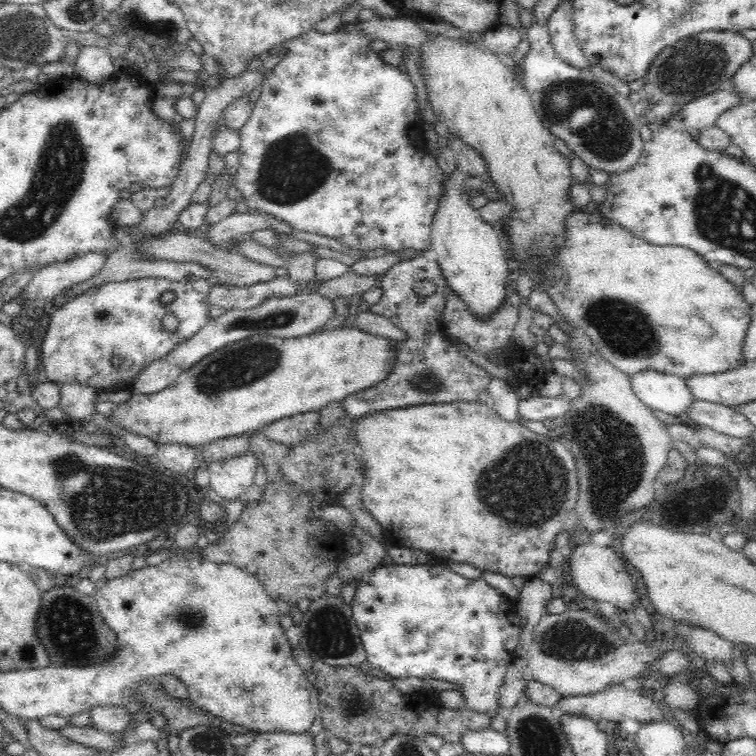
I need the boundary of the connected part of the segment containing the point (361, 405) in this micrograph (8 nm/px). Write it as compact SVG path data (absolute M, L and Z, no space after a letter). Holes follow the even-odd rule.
M420 256L404 259L381 275L380 288L383 294L376 304L371 305L370 312L388 318L406 336L401 341L395 341L394 366L390 374L386 374L386 378L343 398L343 406L350 418L359 418L374 410L421 404L476 402L480 394L487 390L491 374L474 365L444 338L440 318L444 310L446 282L439 264ZM419 280L434 282L434 294L424 298L417 296L414 287Z

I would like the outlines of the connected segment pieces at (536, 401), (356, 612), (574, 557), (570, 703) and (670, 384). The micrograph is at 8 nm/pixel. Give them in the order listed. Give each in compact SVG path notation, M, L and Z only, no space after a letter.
M546 393L539 397L522 398L519 400L518 422L544 421L548 418L559 420L571 409L570 400L564 400L557 395L548 396Z
M393 563L391 566L378 566L365 572L355 583L357 591L350 602L353 608L353 618L359 628L360 638L364 645L367 661L372 664L372 668L390 674L393 678L414 676L423 680L436 678L446 680L457 685L456 691L462 695L462 709L470 709L476 713L486 713L492 718L498 714L504 715L509 711L504 711L499 706L499 690L504 684L504 677L509 664L516 658L517 649L522 634L522 619L518 614L517 601L508 596L500 594L493 586L490 586L483 578L464 578L461 574L445 568L440 563L427 563L416 565L404 565Z
M589 541L576 544L574 548L571 547L569 561L571 580L585 594L590 603L611 602L617 608L630 612L634 606L639 605L640 598L636 593L634 580L627 572L628 566L608 546L599 546Z
M623 684L612 685L604 690L589 695L562 696L555 706L551 708L562 711L562 714L586 717L596 722L601 719L607 722L624 722L624 720L634 719L639 723L650 722L650 720L661 720L669 717L667 709L660 709L645 691L630 691Z
M648 369L628 374L632 393L647 407L676 416L692 404L692 393L682 377Z

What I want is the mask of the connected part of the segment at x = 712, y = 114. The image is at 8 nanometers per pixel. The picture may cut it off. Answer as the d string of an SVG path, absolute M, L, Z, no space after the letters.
M723 89L686 102L681 105L679 115L686 126L701 131L714 125L723 112L739 103L738 93Z

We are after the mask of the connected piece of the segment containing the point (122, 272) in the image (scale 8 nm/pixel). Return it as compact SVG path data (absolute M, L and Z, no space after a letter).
M114 226L113 228L115 239L121 244L120 248L109 254L105 260L105 265L96 273L92 278L85 280L84 282L75 285L72 288L74 294L82 295L84 292L87 292L91 289L96 289L97 287L103 286L106 282L120 282L122 280L138 277L156 277L156 278L170 278L178 282L184 281L193 283L196 280L200 279L209 279L210 269L196 263L196 262L174 262L174 261L165 261L165 260L156 260L156 259L140 259L136 257L134 253L133 241L131 238L131 233L129 227L124 226Z

